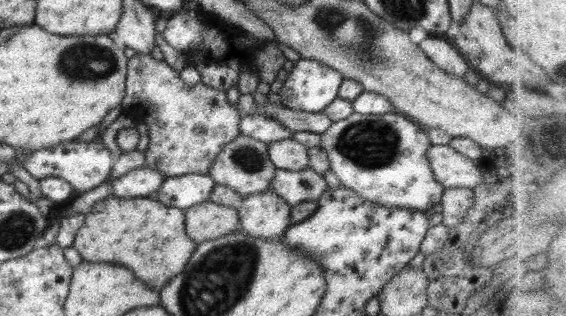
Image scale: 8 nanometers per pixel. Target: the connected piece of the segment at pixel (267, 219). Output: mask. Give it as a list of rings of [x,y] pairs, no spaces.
[[[274,189],[256,195],[246,195],[237,209],[242,223],[241,231],[260,239],[274,239],[284,235],[290,219],[291,205],[288,205]]]

